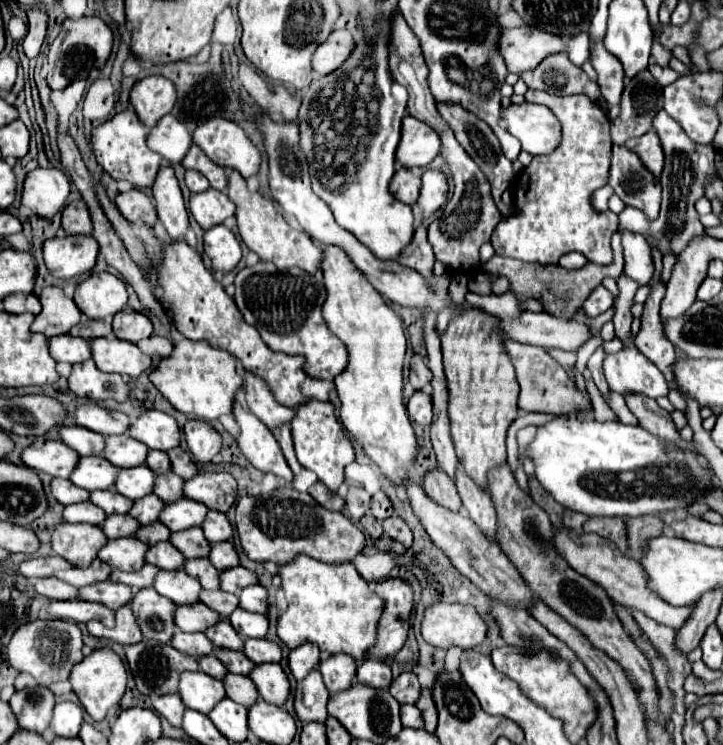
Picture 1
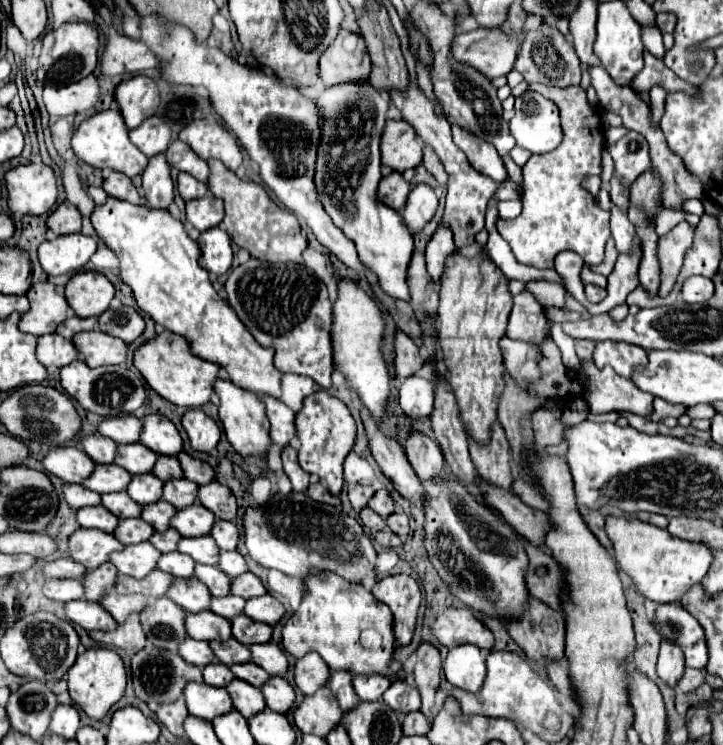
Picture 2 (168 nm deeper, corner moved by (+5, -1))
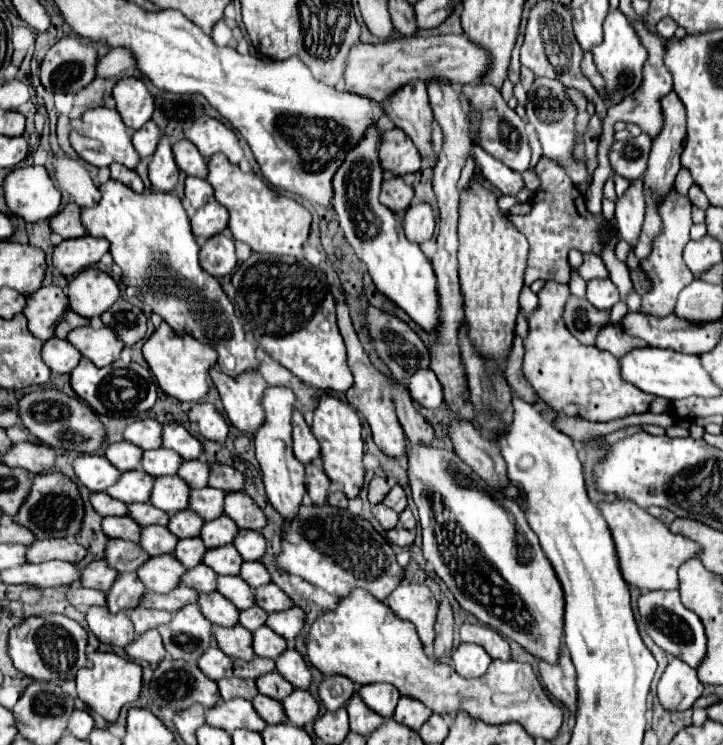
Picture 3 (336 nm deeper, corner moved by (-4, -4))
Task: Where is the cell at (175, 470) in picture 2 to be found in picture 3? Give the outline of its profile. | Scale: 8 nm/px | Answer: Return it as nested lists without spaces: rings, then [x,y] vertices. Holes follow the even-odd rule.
[[[197,459],[183,461],[181,463],[181,469],[179,469],[179,475],[187,481],[187,485],[191,489],[205,487],[207,481],[209,481],[209,463],[201,463]]]

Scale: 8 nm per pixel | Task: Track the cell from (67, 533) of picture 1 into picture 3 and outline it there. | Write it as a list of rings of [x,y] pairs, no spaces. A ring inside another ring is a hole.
[[[111,539],[107,543],[105,559],[119,573],[131,573],[131,571],[137,571],[145,561],[149,561],[149,553],[145,553],[145,549],[141,549],[141,545],[137,543]]]

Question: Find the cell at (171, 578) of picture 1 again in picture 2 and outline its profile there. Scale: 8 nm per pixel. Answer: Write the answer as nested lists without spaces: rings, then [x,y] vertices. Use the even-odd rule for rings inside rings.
[[[174,578],[172,586],[168,588],[166,596],[182,606],[186,612],[200,612],[208,610],[210,606],[210,592],[198,578]]]

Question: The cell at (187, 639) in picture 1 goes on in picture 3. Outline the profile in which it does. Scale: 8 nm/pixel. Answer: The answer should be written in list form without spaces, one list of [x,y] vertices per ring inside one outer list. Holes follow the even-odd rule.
[[[211,645],[211,649],[205,651],[205,655],[199,659],[199,669],[213,681],[233,677],[233,659],[217,649],[217,645]]]

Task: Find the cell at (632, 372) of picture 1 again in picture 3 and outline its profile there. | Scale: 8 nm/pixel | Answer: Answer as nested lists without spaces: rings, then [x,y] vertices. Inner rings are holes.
[[[609,323],[609,325],[605,325],[605,329],[601,329],[601,333],[597,333],[595,345],[599,349],[613,353],[615,357],[623,357],[627,351],[631,351],[635,347],[645,347],[645,341],[641,341],[639,337],[629,337],[621,329],[621,323]]]

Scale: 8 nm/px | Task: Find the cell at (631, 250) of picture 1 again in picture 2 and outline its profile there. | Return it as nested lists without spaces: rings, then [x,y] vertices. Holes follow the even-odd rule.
[[[616,206],[612,208],[612,218],[610,218],[610,228],[612,228],[612,238],[616,242],[616,248],[620,254],[632,254],[634,248],[634,226],[628,220],[626,214],[622,214]]]

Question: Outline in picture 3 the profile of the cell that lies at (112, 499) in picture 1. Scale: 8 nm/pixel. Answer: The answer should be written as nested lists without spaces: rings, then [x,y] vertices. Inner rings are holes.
[[[131,503],[129,505],[129,517],[133,517],[141,527],[145,525],[167,525],[169,515],[151,503]]]

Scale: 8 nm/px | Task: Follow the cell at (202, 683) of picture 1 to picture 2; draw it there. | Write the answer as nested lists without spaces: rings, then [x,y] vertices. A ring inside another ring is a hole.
[[[188,682],[184,688],[184,698],[186,698],[188,712],[204,720],[212,720],[232,710],[232,700],[226,688],[214,688],[208,684]]]

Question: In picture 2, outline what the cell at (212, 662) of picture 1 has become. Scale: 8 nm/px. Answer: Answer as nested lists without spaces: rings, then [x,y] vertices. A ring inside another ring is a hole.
[[[212,662],[212,664],[204,666],[202,674],[204,674],[204,682],[206,682],[206,684],[218,686],[218,688],[228,686],[228,682],[234,680],[234,674],[230,672],[230,668],[224,666],[224,664],[220,664],[220,662]]]

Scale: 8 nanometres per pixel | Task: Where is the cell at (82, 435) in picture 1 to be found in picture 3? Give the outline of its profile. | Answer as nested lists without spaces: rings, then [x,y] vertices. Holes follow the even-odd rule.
[[[121,441],[121,443],[113,443],[107,447],[105,457],[119,469],[119,471],[133,471],[141,467],[141,449],[135,447],[129,441]]]

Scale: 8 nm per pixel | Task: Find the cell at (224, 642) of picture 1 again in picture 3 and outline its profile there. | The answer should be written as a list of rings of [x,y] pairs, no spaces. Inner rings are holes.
[[[255,657],[253,661],[235,659],[233,665],[235,665],[235,677],[241,677],[241,679],[257,679],[257,677],[261,677],[265,673],[277,671],[275,661],[265,659],[265,657]]]

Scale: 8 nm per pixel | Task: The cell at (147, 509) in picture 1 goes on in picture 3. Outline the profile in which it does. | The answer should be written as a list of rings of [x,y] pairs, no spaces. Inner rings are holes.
[[[191,509],[175,513],[169,521],[169,531],[173,535],[177,535],[179,539],[187,539],[187,537],[199,537],[201,533],[201,525],[205,521],[201,521],[201,517],[197,517],[197,513],[193,513]]]

